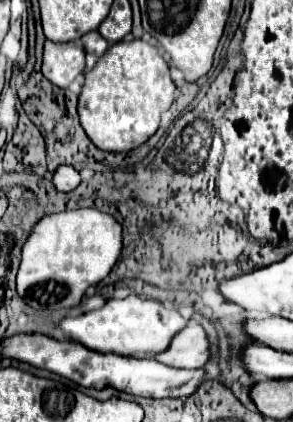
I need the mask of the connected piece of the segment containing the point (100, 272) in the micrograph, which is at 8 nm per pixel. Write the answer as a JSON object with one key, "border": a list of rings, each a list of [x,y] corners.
{"border":[[[97,209],[63,211],[43,217],[23,245],[17,291],[33,309],[69,309],[79,305],[87,287],[107,277],[121,253],[121,225]]]}

